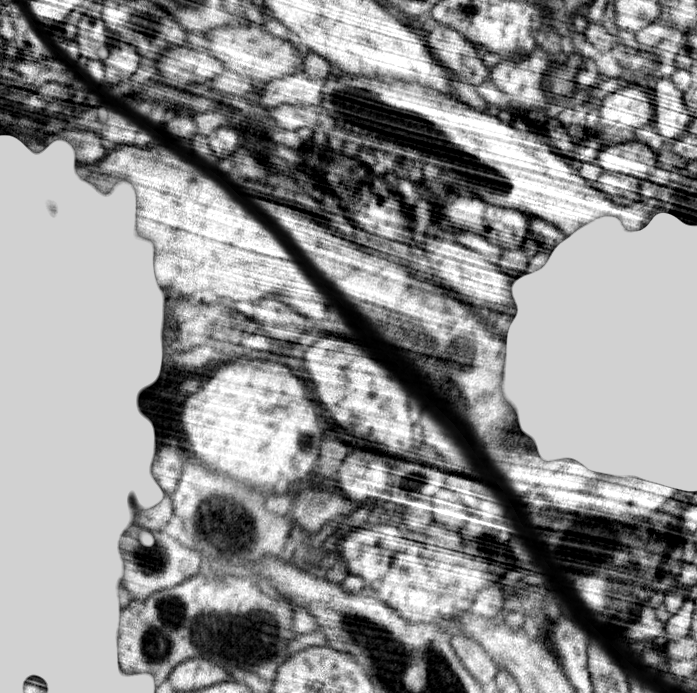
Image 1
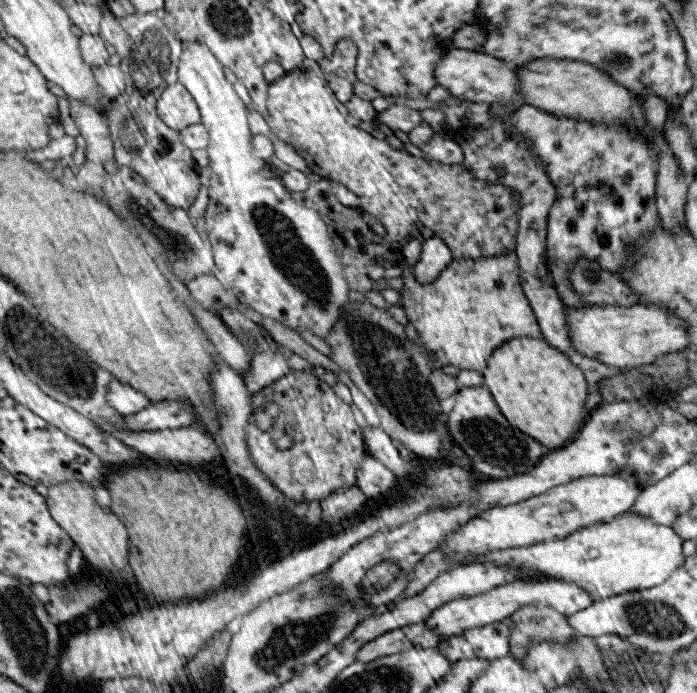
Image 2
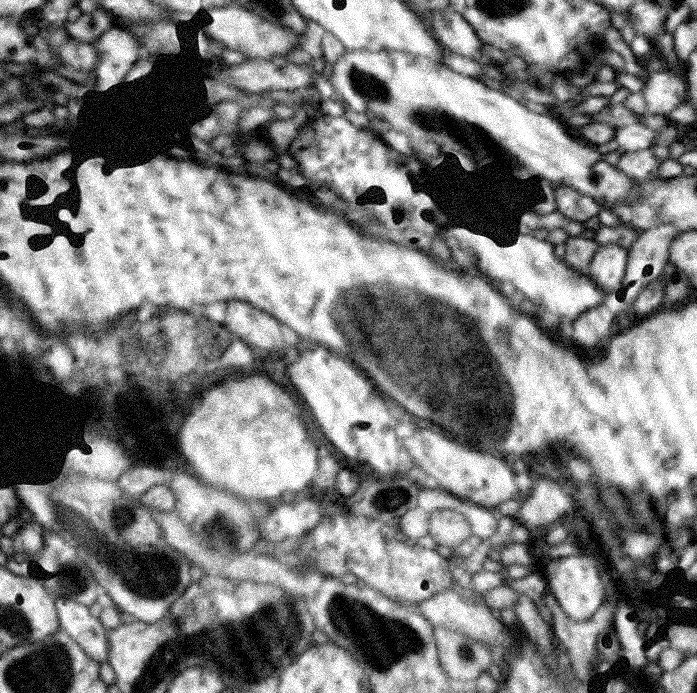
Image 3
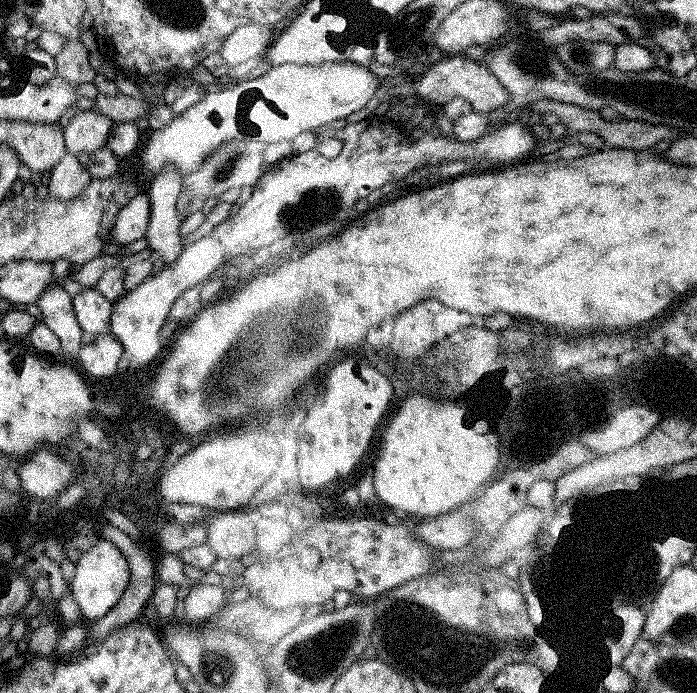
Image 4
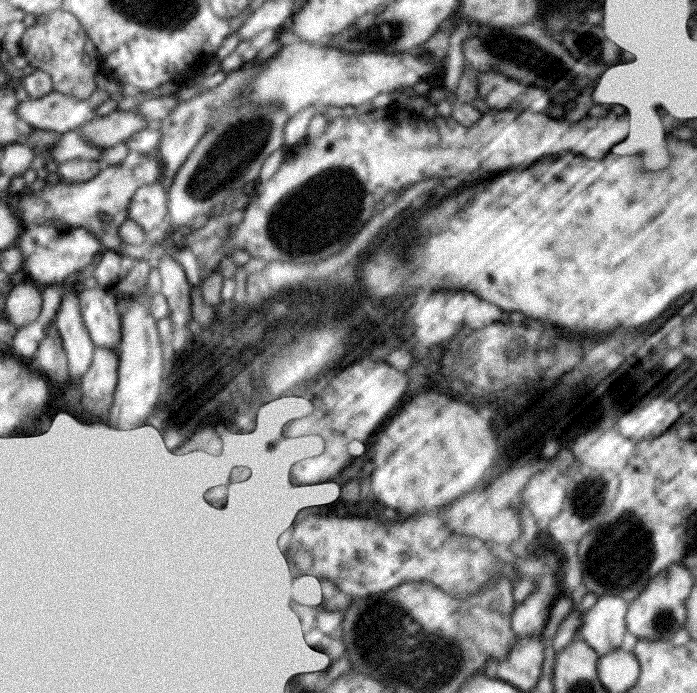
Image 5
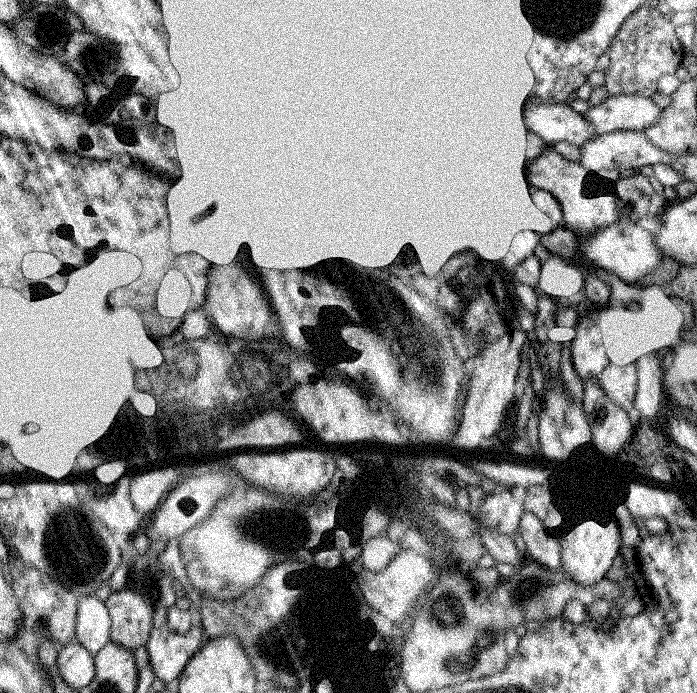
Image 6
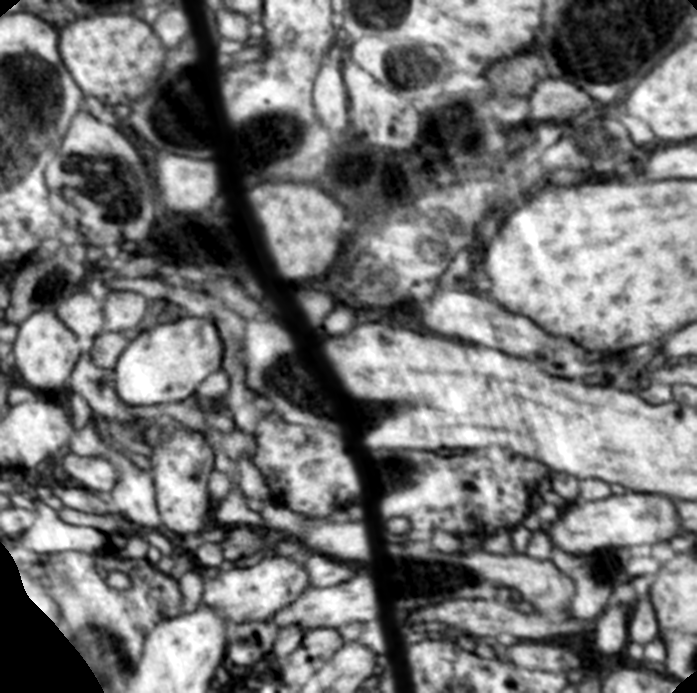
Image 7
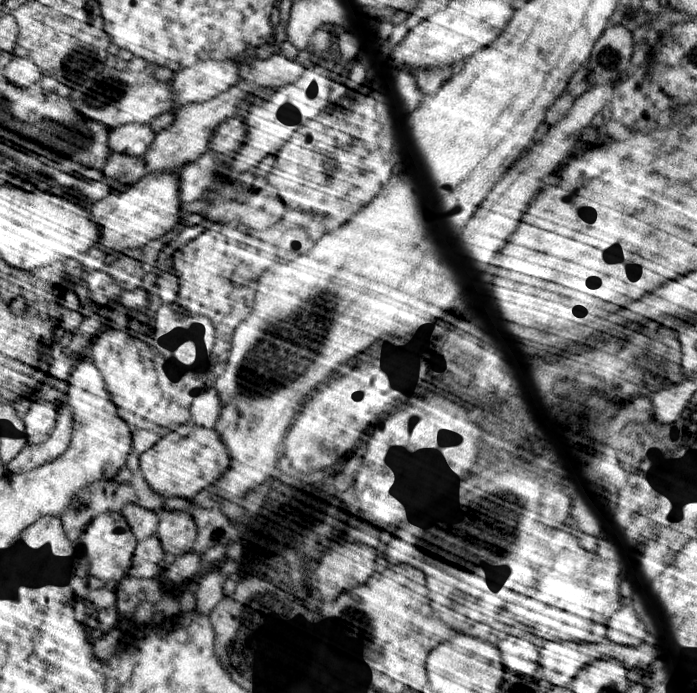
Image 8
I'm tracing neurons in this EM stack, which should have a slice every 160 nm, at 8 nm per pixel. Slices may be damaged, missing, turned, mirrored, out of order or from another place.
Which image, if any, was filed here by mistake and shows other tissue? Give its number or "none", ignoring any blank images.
2

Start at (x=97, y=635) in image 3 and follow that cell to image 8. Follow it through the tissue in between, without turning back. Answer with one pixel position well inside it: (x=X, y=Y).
(x=625, y=630)

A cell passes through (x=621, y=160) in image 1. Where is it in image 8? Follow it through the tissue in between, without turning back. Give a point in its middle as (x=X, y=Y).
(x=201, y=82)

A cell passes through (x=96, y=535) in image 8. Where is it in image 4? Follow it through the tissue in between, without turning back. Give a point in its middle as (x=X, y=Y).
(x=101, y=578)

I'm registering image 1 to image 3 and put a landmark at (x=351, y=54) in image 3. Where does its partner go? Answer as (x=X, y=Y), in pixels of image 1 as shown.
(x=331, y=68)

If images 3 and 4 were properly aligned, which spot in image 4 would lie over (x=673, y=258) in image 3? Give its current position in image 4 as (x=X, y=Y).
(x=23, y=296)

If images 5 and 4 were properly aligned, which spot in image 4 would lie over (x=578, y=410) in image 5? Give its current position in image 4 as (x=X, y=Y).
(x=572, y=417)

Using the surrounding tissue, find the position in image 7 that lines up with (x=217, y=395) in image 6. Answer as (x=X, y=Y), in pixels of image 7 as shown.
(x=393, y=242)

